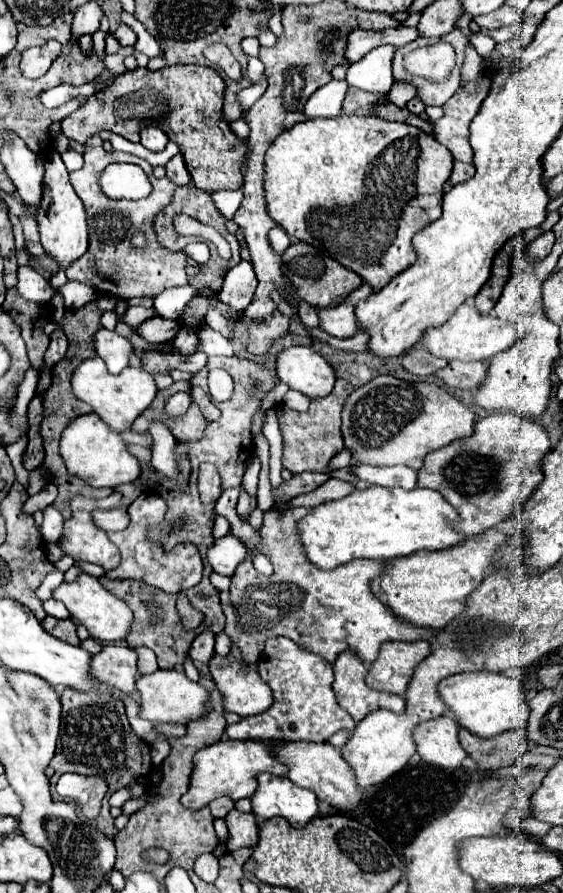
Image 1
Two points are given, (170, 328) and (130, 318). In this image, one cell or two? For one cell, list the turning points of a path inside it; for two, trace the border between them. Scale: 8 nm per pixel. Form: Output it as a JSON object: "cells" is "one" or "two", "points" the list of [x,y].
{"cells":"two","points":[[136,329],[137,327],[139,327],[139,325],[141,325],[141,323],[144,323],[145,321],[148,321],[149,319],[158,316]]}

